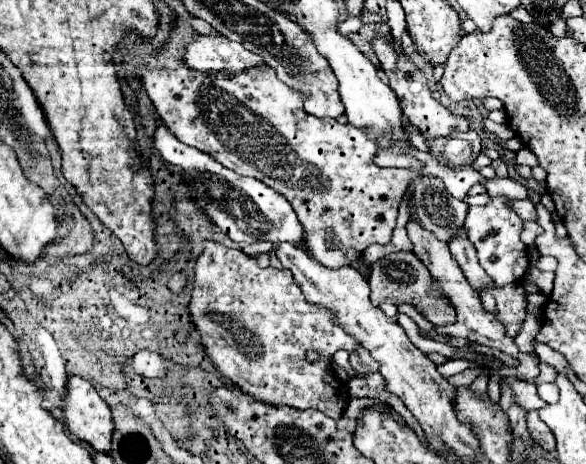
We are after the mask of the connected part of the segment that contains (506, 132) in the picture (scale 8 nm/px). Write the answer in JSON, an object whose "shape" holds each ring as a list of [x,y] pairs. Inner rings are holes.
{"shape":[[[484,119],[484,129],[486,129],[486,131],[490,131],[490,133],[497,135],[500,139],[505,141],[515,136],[514,132],[507,124],[492,123],[490,119]]]}

